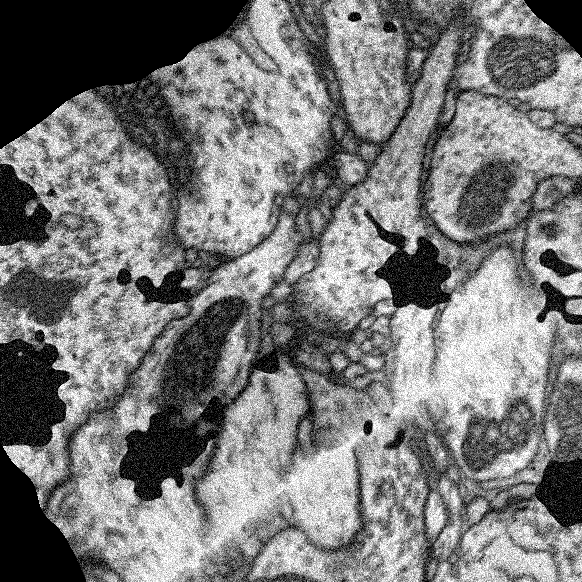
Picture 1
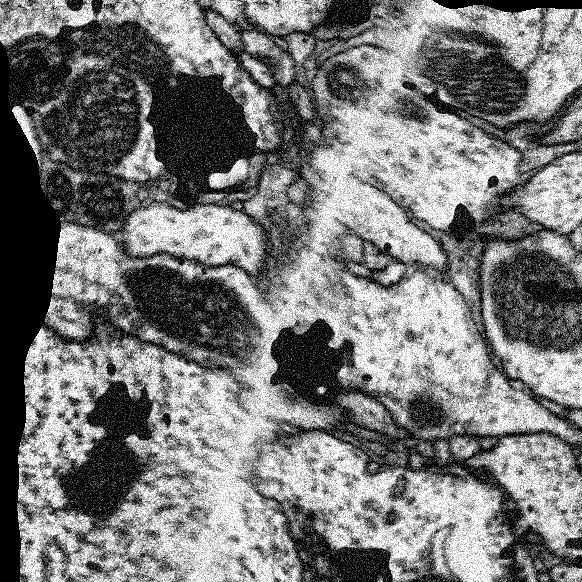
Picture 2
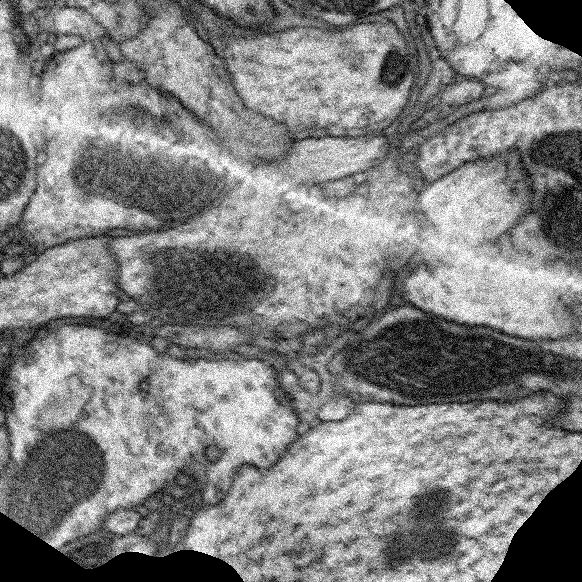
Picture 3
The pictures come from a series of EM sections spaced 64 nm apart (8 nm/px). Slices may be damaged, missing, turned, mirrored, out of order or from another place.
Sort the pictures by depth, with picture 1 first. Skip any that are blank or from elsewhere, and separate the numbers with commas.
1, 2, 3

